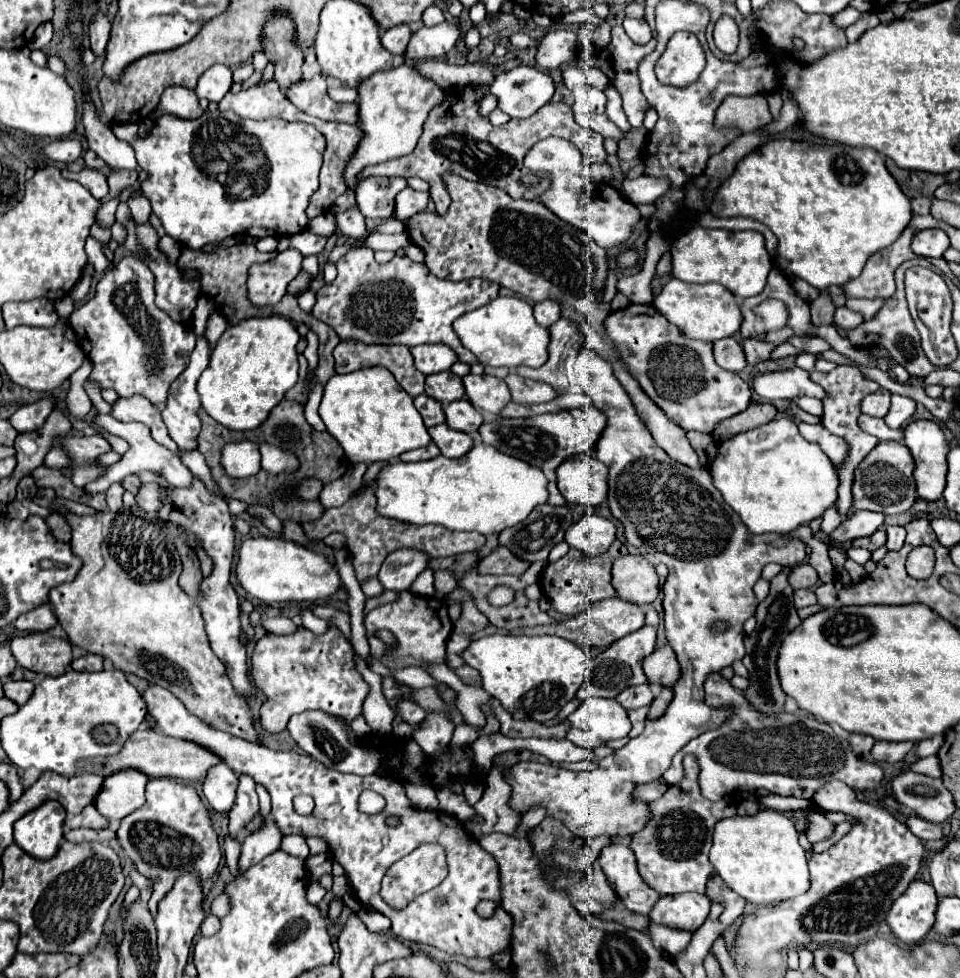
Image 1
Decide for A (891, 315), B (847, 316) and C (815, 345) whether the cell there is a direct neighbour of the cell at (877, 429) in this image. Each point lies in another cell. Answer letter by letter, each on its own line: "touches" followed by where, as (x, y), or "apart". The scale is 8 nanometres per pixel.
A: apart
B: apart
C: apart

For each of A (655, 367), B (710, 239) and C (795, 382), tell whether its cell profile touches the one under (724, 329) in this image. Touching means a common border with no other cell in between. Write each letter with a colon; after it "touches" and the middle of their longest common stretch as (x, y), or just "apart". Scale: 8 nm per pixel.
A: touches (677, 326)
B: touches (709, 282)
C: apart

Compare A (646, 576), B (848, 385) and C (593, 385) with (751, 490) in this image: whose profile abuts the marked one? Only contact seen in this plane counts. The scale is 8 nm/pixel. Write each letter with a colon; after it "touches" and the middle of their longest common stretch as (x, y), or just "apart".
A: apart
B: touches (837, 486)
C: touches (736, 512)

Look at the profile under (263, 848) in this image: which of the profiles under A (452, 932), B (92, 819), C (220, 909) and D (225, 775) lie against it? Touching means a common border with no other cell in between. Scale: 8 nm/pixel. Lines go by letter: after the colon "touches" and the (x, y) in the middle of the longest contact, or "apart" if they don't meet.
A: touches (271, 807)
B: apart
C: apart
D: apart

